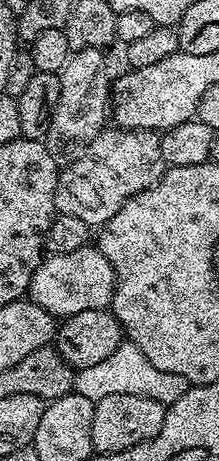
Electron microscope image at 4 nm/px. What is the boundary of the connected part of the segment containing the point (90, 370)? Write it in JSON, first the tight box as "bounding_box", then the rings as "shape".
{"bounding_box":[74,342,189,406],"shape":[[[125,342],[110,354],[110,358],[97,362],[95,366],[79,369],[74,376],[74,391],[82,394],[82,398],[90,398],[93,402],[106,398],[110,394],[134,394],[142,398],[154,398],[154,402],[165,406],[178,402],[182,394],[189,390],[189,383],[182,374],[170,374],[166,370],[158,370],[146,354],[136,344]]]}

